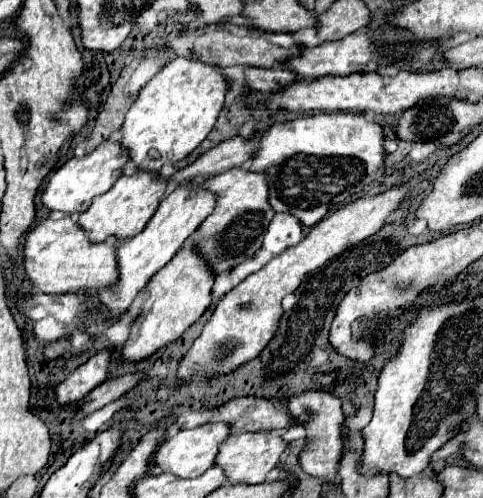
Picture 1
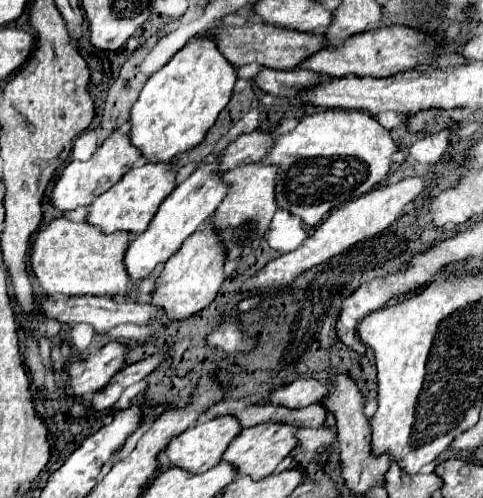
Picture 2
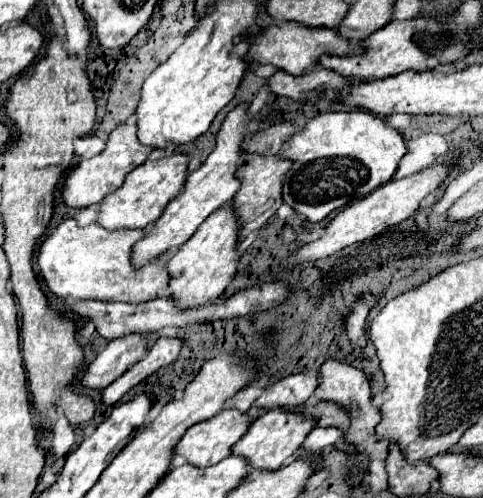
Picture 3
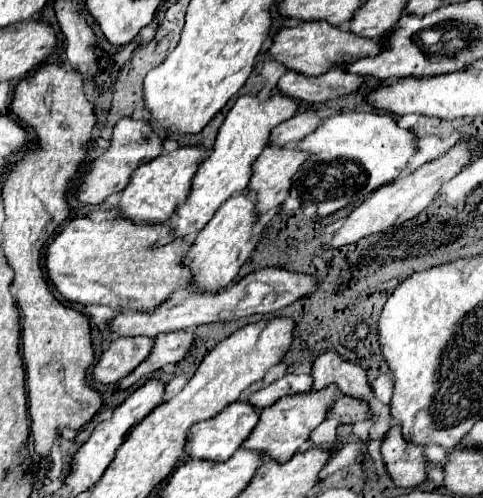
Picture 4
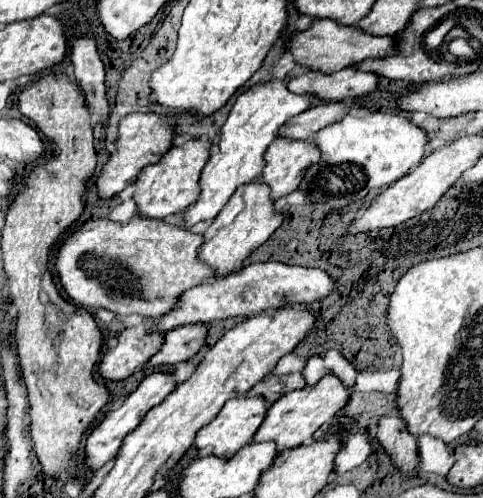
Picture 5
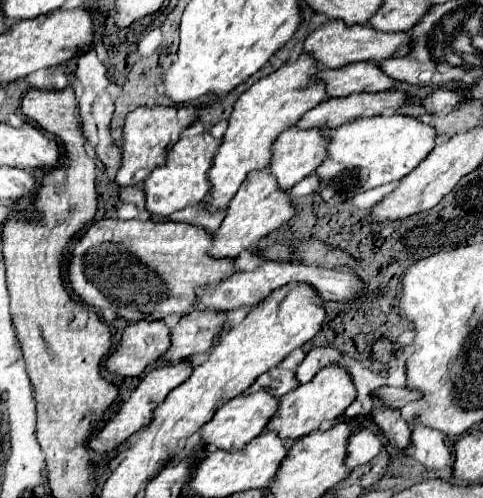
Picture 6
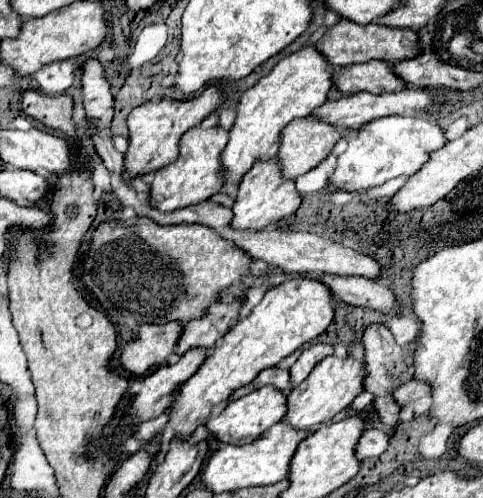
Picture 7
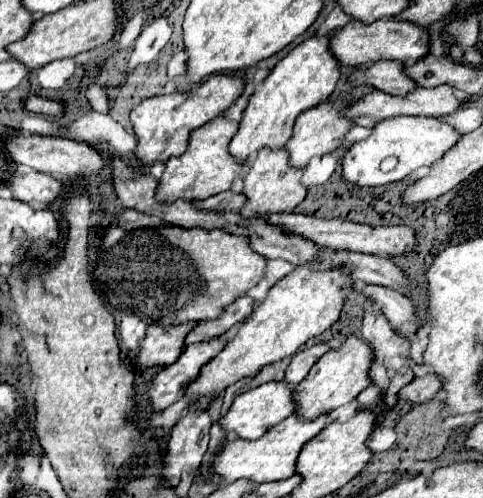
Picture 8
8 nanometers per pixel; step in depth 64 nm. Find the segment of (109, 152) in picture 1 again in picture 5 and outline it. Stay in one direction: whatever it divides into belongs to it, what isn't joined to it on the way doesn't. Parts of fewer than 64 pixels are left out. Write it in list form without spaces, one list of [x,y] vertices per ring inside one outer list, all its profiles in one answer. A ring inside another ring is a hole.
[[[132,112],[120,122],[118,142],[116,142],[118,150],[116,150],[116,154],[112,154],[108,158],[108,162],[104,164],[104,168],[100,170],[100,176],[96,180],[100,198],[110,198],[110,196],[122,192],[124,188],[132,186],[144,166],[156,164],[156,160],[160,160],[160,156],[164,156],[164,152],[172,146],[172,140],[176,134],[176,126],[174,126],[176,118],[178,116],[160,116],[156,112]]]

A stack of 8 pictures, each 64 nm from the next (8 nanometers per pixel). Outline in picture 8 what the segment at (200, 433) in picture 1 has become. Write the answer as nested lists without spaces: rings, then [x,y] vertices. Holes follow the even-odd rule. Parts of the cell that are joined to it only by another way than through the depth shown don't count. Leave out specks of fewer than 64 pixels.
[[[266,382],[260,388],[252,388],[234,400],[228,414],[224,418],[220,418],[218,424],[224,430],[234,430],[240,438],[246,438],[246,440],[260,438],[272,426],[276,426],[278,422],[286,420],[292,414],[292,392],[296,392],[296,390],[290,388],[286,382]]]

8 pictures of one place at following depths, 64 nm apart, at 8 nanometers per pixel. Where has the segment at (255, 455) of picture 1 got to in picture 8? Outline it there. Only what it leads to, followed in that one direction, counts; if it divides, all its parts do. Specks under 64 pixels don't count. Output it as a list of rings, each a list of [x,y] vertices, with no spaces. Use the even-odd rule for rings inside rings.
[[[350,334],[340,344],[340,348],[326,352],[318,362],[316,368],[296,386],[296,412],[304,418],[312,420],[324,412],[332,412],[338,406],[348,404],[352,398],[356,398],[368,384],[368,368],[372,368],[372,348],[364,344],[364,338],[360,334]]]

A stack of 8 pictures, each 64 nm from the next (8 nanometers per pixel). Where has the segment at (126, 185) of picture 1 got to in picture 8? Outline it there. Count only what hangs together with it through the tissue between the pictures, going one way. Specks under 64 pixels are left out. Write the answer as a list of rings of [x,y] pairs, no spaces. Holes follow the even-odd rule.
[[[218,116],[204,124],[202,128],[194,130],[190,136],[188,150],[182,156],[172,156],[172,160],[166,162],[166,170],[160,178],[158,184],[158,198],[162,202],[172,202],[176,198],[182,200],[204,200],[208,196],[214,196],[218,192],[230,190],[232,182],[242,176],[246,164],[238,162],[234,156],[228,152],[228,144],[232,136],[236,134],[238,122],[228,120],[224,116]]]

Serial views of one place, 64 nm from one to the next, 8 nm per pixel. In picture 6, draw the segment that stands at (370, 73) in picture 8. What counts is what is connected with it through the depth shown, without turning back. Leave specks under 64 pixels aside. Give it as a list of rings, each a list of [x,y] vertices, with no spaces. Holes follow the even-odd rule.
[[[374,62],[348,64],[340,70],[320,70],[328,96],[350,96],[354,92],[384,92],[394,88],[394,80]]]

